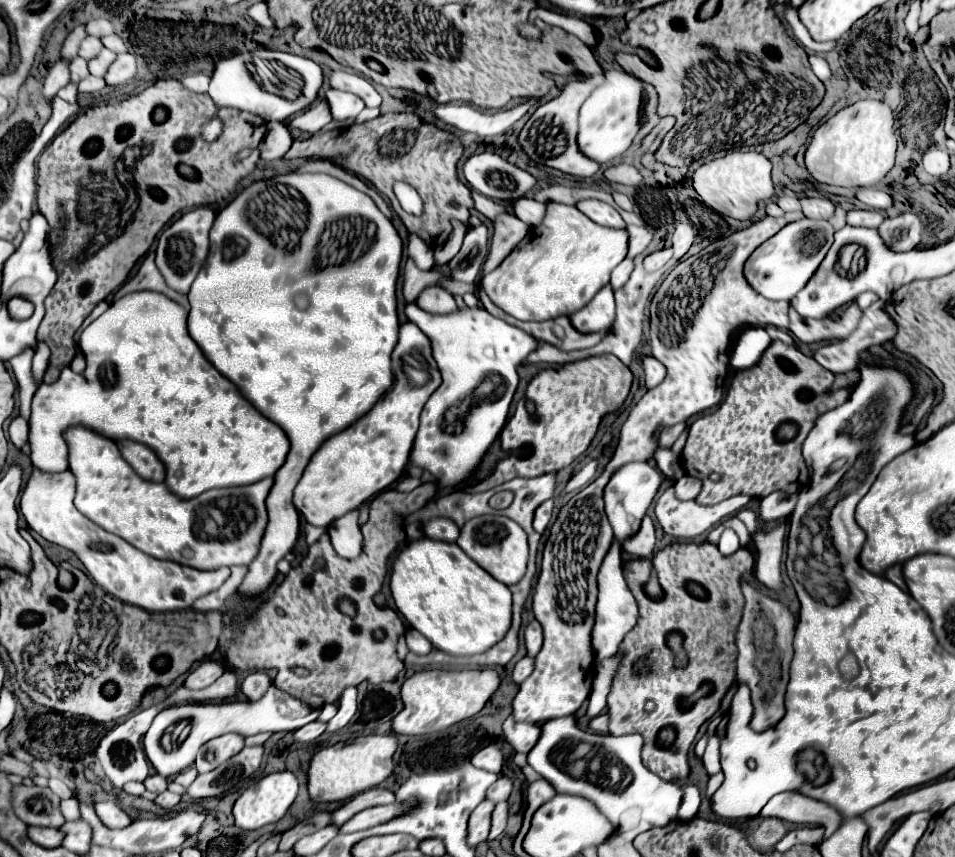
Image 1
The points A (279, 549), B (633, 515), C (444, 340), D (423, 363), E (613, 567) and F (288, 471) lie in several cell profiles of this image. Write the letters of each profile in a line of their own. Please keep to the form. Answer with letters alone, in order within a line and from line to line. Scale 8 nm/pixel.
A F
B
C
D
E

